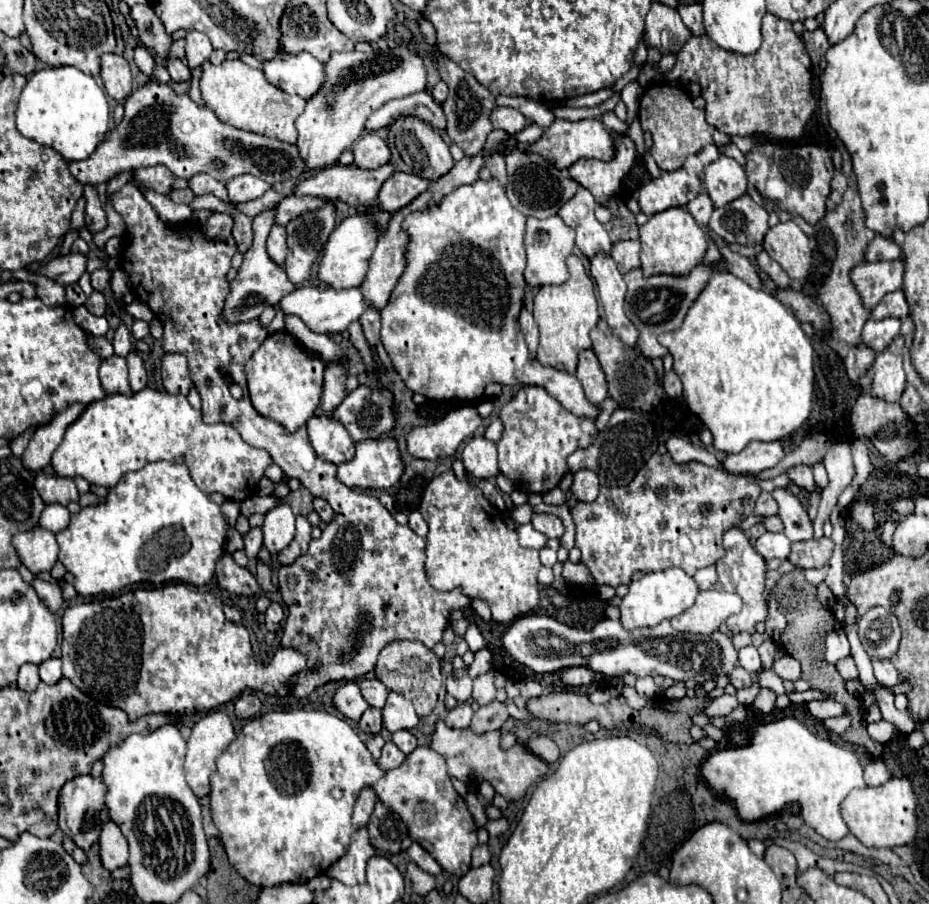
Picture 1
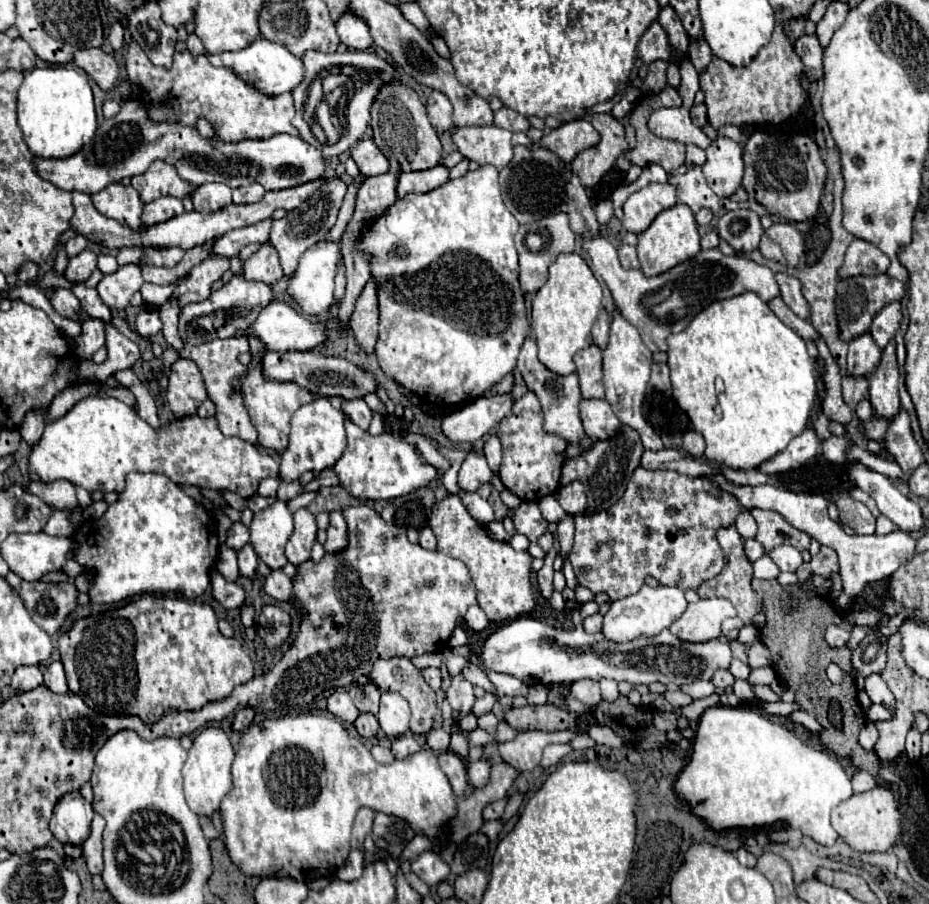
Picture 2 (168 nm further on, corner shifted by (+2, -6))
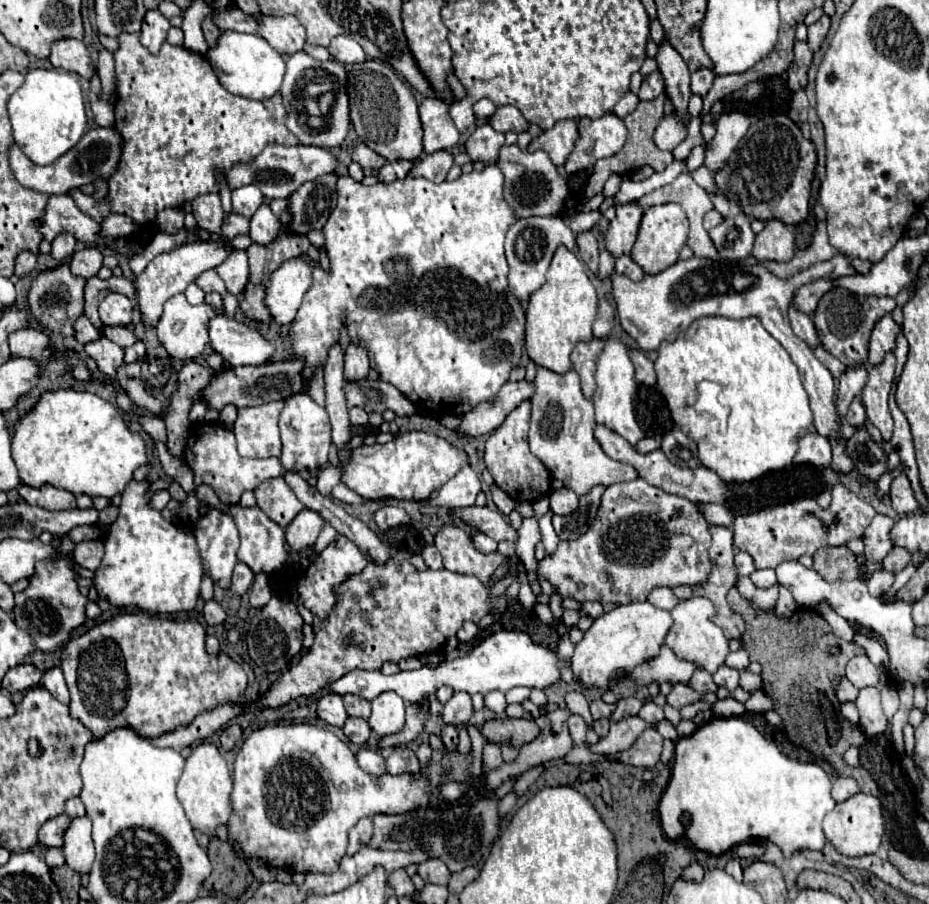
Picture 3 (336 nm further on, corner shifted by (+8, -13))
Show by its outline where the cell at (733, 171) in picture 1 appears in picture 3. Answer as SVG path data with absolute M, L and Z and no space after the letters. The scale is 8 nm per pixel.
M742 110L724 112L718 118L718 122L716 122L716 136L708 144L708 148L706 148L706 160L704 160L704 164L712 172L720 170L724 166L724 162L728 160L728 156L732 154L736 144L746 134L750 122L752 122L752 116L742 112Z

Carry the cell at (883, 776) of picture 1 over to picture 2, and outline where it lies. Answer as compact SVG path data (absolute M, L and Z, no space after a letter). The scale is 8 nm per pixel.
M858 771L852 777L852 787L854 787L854 793L864 793L864 791L870 791L876 787L876 779L866 771Z

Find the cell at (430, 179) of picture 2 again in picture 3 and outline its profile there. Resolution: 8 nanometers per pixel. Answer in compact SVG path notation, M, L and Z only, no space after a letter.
M438 150L432 154L426 154L414 162L414 168L410 170L412 176L424 176L432 182L444 182L448 170L454 166L454 158L446 150Z

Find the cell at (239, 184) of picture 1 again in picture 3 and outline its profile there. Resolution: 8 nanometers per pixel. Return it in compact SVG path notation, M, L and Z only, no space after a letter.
M240 186L232 190L232 212L250 218L258 210L262 200L264 196L260 194L260 190L256 190L256 186Z

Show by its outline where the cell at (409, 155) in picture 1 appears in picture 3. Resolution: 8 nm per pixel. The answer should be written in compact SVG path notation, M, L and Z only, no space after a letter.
M364 60L360 64L352 64L348 70L348 82L346 82L346 94L350 102L350 120L356 130L356 134L364 140L368 148L384 156L388 162L394 160L418 160L422 154L422 124L418 116L418 104L412 94L412 90L398 78L398 74L382 60Z

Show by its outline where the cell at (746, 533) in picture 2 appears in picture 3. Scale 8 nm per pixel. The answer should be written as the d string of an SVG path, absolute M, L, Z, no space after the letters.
M696 502L696 506L700 508L702 516L710 522L710 524L720 524L720 526L732 526L732 514L728 508L724 508L722 504L702 504L702 502Z

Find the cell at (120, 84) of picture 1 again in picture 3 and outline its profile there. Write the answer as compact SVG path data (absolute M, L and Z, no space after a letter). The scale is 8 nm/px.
M62 38L60 42L52 44L52 54L48 56L54 68L76 72L84 78L92 78L94 66L90 62L90 52L82 40Z

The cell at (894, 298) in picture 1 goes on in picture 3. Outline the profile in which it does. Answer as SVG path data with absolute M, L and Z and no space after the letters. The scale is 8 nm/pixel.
M886 314L872 330L870 336L870 358L868 364L880 364L884 360L886 352L896 350L896 336L900 332L900 326L892 320L892 314Z

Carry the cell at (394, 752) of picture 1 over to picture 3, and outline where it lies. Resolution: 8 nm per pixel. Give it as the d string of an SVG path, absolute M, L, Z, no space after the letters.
M360 750L358 754L356 754L356 762L358 762L358 766L364 770L364 772L368 772L368 774L376 774L376 776L380 776L380 774L384 774L386 772L386 764L384 764L384 758L380 756L380 752L374 752L374 750Z

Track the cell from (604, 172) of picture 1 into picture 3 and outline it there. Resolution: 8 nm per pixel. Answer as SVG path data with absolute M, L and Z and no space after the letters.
M612 112L596 120L580 118L578 134L580 138L576 140L576 146L564 164L568 174L592 168L596 160L616 154L626 142L626 126L622 118Z

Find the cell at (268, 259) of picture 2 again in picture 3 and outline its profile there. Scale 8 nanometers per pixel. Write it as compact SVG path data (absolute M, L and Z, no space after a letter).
M234 250L226 258L226 262L216 266L214 270L216 270L216 274L220 274L220 278L224 280L230 294L234 294L234 296L242 294L242 290L248 282L248 258L246 258L244 250Z

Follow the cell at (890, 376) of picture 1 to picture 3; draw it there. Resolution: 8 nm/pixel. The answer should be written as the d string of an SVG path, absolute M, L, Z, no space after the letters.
M888 352L884 362L878 366L868 366L868 382L862 390L862 404L866 408L866 418L876 426L884 440L892 438L892 416L888 410L888 392L894 380L894 354Z

